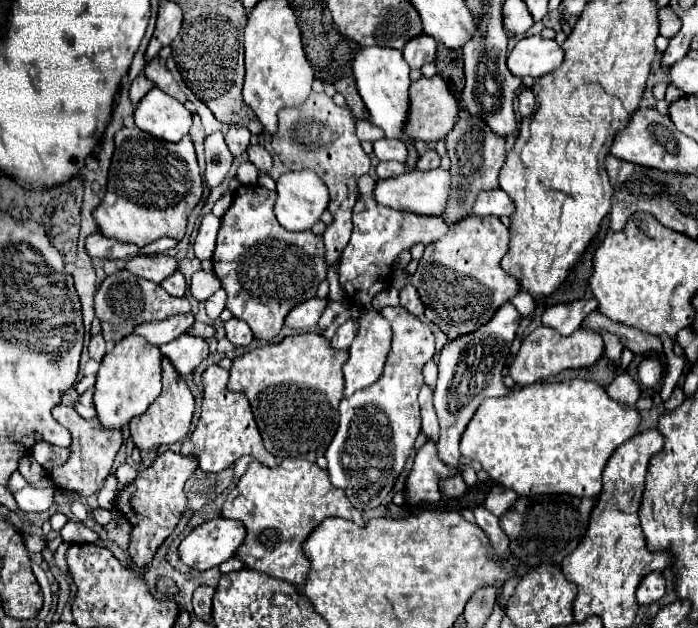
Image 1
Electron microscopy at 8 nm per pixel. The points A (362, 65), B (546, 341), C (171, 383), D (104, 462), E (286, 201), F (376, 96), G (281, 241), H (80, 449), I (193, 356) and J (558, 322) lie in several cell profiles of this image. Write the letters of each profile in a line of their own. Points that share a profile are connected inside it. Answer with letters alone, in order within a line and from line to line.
A F
B
C
D H
E
G
I
J

